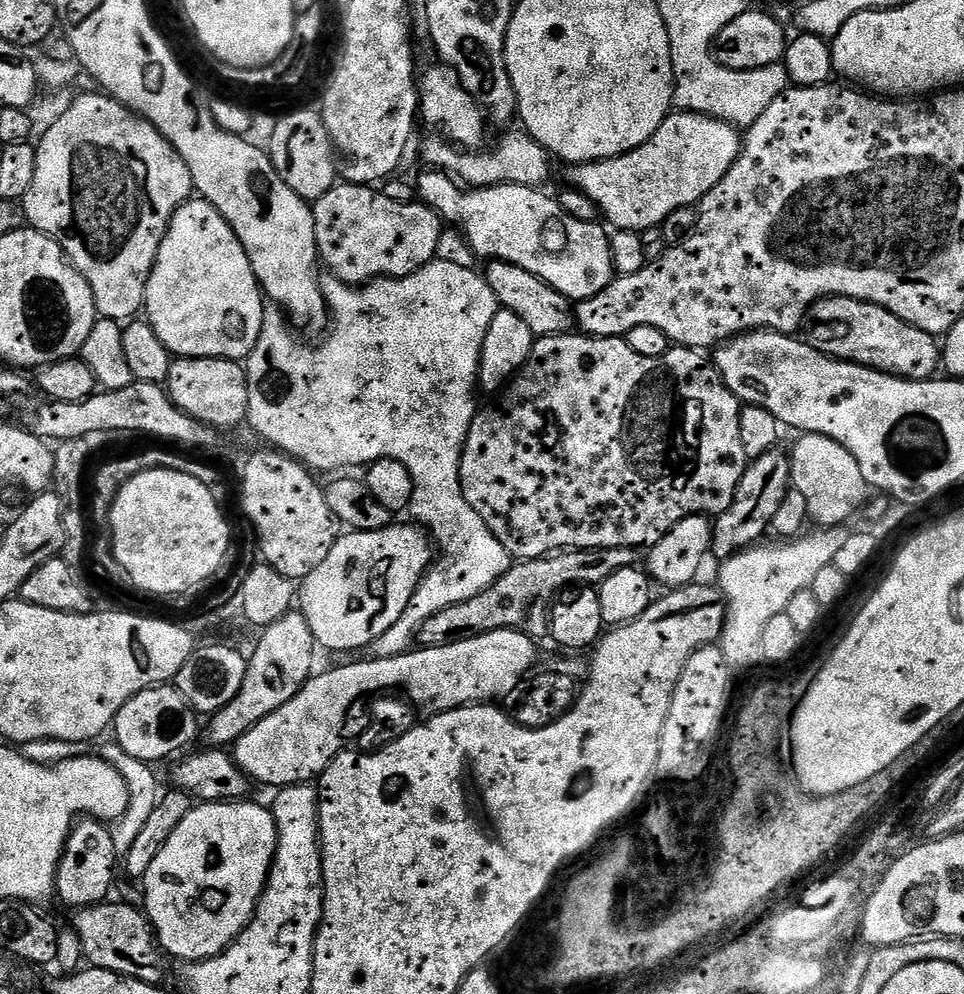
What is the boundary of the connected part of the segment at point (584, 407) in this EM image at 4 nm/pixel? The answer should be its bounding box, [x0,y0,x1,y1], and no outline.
[460,334,750,561]

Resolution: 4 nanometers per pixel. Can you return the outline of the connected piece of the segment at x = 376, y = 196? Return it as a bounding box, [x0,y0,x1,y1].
[312,182,442,286]

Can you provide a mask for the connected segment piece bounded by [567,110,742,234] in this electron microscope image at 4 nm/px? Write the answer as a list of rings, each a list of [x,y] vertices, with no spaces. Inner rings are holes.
[[[673,111],[654,130],[654,134],[642,146],[630,150],[621,156],[615,156],[609,160],[595,160],[589,164],[577,164],[567,169],[571,187],[584,192],[586,198],[596,203],[596,209],[601,217],[609,220],[613,229],[622,232],[647,233],[647,228],[659,229],[664,219],[674,210],[691,208],[699,205],[700,200],[734,166],[734,162],[740,156],[742,136],[736,125],[727,124],[724,120],[715,120],[713,116],[702,116],[699,112]]]

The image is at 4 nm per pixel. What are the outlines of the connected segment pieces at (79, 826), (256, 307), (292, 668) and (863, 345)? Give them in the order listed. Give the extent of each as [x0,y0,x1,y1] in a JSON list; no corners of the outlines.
[[55,818,118,910],[143,198,266,362],[206,610,318,745],[802,296,942,380]]

